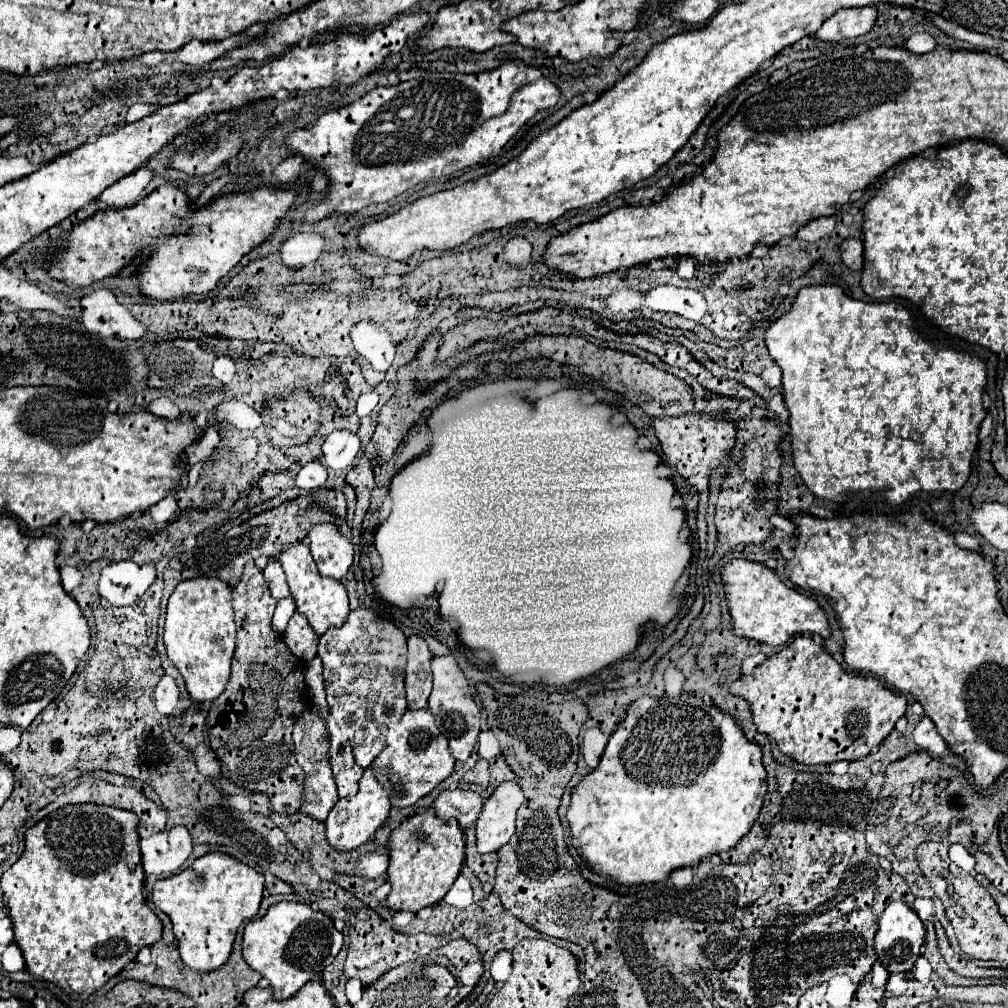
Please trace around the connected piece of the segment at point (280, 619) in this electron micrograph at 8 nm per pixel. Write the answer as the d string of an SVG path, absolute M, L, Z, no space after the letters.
M292 597L283 598L277 602L277 610L275 610L275 616L273 616L273 628L277 632L285 632L287 628L287 622L289 618L293 616L296 611L296 606Z

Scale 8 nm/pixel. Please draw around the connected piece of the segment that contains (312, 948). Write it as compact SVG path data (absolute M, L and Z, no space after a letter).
M277 902L259 920L251 920L243 934L245 962L269 980L277 1000L287 1000L309 980L321 980L323 970L335 960L343 946L343 934L331 928L331 918L313 912L301 902Z

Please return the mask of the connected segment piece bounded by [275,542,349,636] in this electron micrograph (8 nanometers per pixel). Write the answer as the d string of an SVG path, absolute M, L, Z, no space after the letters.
M303 542L287 544L283 546L281 554L275 558L281 562L281 566L289 564L289 586L293 590L293 598L297 600L297 612L303 612L309 620L309 624L315 628L315 632L321 636L331 626L341 626L345 622L345 616L349 614L349 598L347 590L341 584L341 580L335 578L321 578L317 564L309 552L309 546Z

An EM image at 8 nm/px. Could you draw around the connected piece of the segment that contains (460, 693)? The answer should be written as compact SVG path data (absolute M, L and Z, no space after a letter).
M451 654L433 658L433 692L429 696L429 710L435 716L441 734L449 740L449 748L455 760L467 760L481 732L481 712L471 696L465 674L461 672Z

